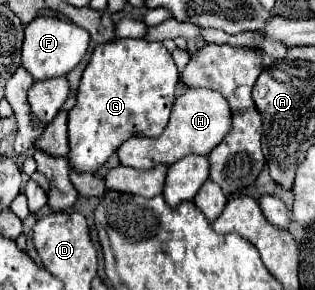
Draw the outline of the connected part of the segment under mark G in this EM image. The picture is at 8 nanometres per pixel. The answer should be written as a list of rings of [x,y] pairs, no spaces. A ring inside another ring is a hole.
[[[117,38],[101,46],[95,46],[91,60],[81,76],[77,104],[69,110],[69,154],[67,160],[71,168],[79,174],[95,174],[107,158],[131,136],[159,136],[169,120],[171,106],[175,102],[175,86],[179,82],[179,72],[171,58],[171,52],[163,42],[147,42],[145,38]]]

